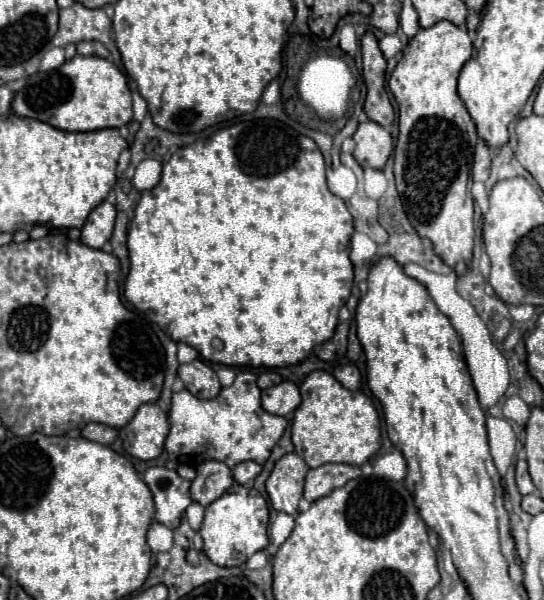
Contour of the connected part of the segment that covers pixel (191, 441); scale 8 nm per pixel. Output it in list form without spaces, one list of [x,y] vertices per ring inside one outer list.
[[[238,372],[234,384],[222,388],[222,392],[212,400],[200,400],[186,388],[172,396],[170,434],[164,448],[172,460],[188,466],[198,466],[204,460],[220,460],[230,468],[246,460],[264,464],[280,440],[286,424],[286,418],[268,414],[262,408],[256,374]]]

